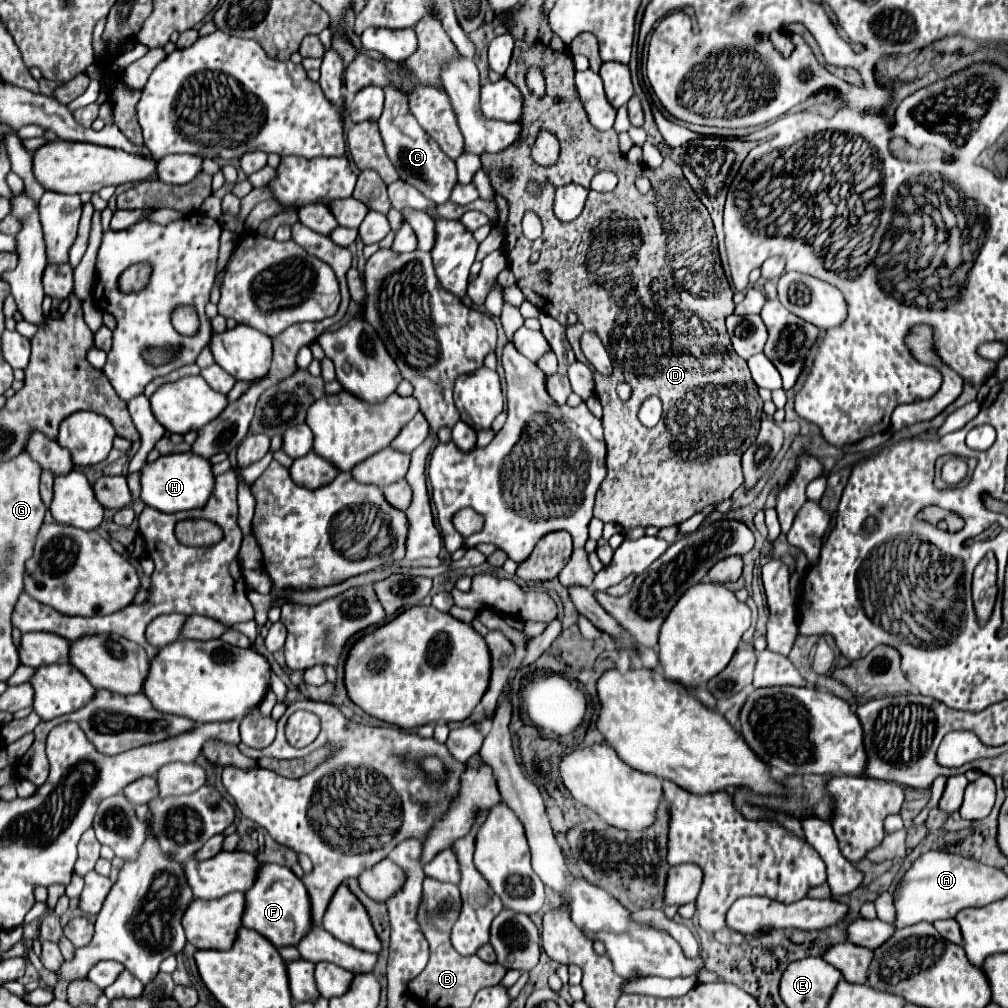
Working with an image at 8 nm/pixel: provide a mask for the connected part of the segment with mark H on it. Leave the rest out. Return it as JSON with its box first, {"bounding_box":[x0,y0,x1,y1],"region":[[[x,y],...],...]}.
{"bounding_box":[140,451,214,513],"region":[[[188,451],[188,453],[172,453],[160,455],[154,463],[146,463],[140,471],[142,493],[140,499],[158,511],[176,513],[186,509],[196,509],[208,501],[214,485],[214,475],[210,469],[210,461]]]}

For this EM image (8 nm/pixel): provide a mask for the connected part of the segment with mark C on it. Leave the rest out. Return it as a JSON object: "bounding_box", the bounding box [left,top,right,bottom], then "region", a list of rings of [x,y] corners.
{"bounding_box":[378,87,458,203],"region":[[[386,87],[384,93],[386,93],[386,103],[384,103],[382,117],[378,121],[378,129],[380,129],[388,159],[396,167],[402,181],[416,187],[430,201],[446,203],[450,199],[454,185],[458,183],[456,163],[436,145],[436,141],[432,141],[432,137],[428,137],[428,133],[418,125],[412,113],[408,113],[406,95],[402,95],[396,87]]]}

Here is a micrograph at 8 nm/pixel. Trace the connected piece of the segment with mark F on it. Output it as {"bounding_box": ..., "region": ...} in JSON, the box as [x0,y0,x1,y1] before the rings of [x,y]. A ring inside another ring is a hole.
{"bounding_box":[242,863,310,947],"region":[[[264,863],[258,867],[254,885],[244,893],[246,895],[246,909],[242,915],[242,925],[248,929],[258,931],[274,947],[298,945],[298,941],[310,931],[310,901],[304,889],[304,883],[282,865]]]}

